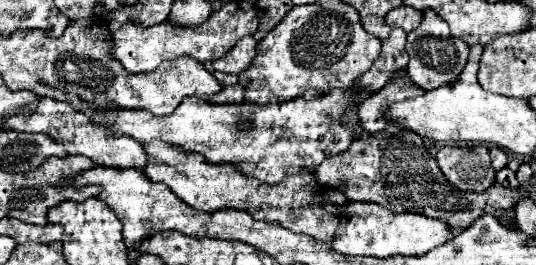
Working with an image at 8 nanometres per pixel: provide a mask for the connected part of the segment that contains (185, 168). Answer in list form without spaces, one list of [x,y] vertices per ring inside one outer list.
[[[148,141],[142,143],[142,147],[146,151],[146,167],[142,169],[144,175],[154,183],[166,183],[184,203],[194,209],[218,211],[224,207],[234,207],[250,213],[256,221],[278,223],[284,229],[310,235],[324,243],[332,241],[336,233],[340,219],[318,205],[322,202],[324,190],[316,183],[314,175],[292,175],[284,177],[278,185],[266,185],[256,179],[244,179],[244,175],[236,175],[232,167],[206,165],[198,155],[184,155],[182,151],[176,151],[176,147],[168,147],[162,141]]]

